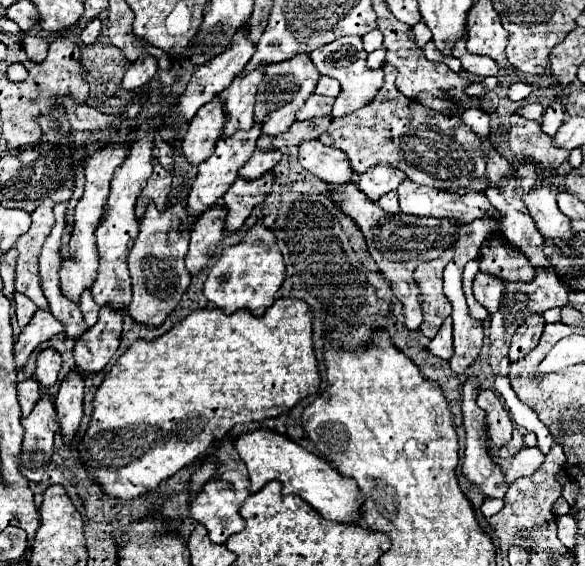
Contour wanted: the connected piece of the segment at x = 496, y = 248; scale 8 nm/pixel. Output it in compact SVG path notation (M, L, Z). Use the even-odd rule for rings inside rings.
M491 234L487 242L479 248L479 270L505 280L531 282L535 278L535 268L531 262L513 246L507 244L503 234Z

